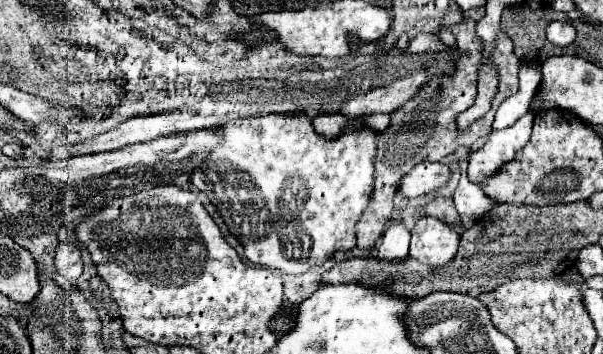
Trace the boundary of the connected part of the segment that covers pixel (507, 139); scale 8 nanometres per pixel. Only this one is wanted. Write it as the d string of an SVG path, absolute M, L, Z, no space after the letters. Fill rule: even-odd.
M527 113L511 127L491 131L487 143L469 155L467 165L469 181L479 185L489 173L499 169L501 163L511 161L515 153L529 141L531 127L533 127L533 113Z

